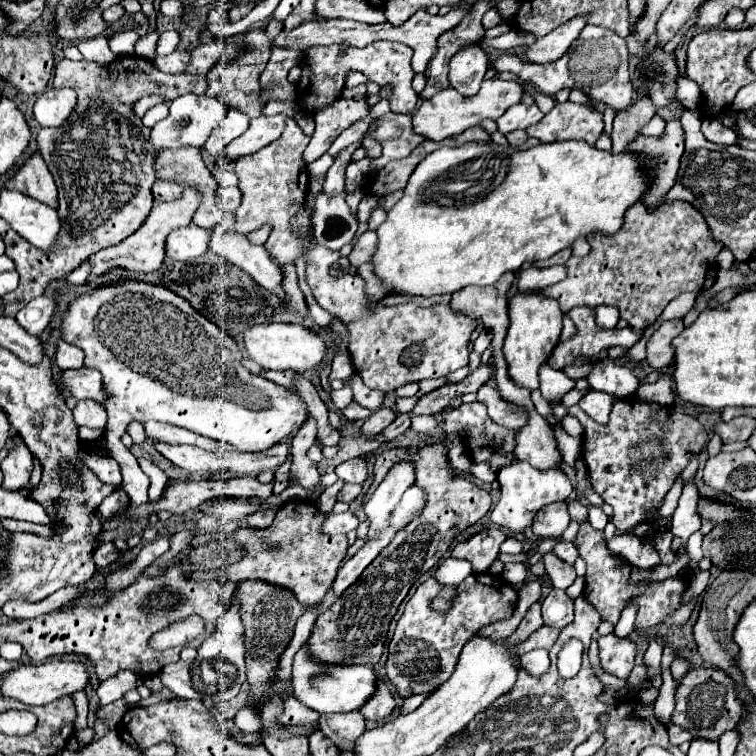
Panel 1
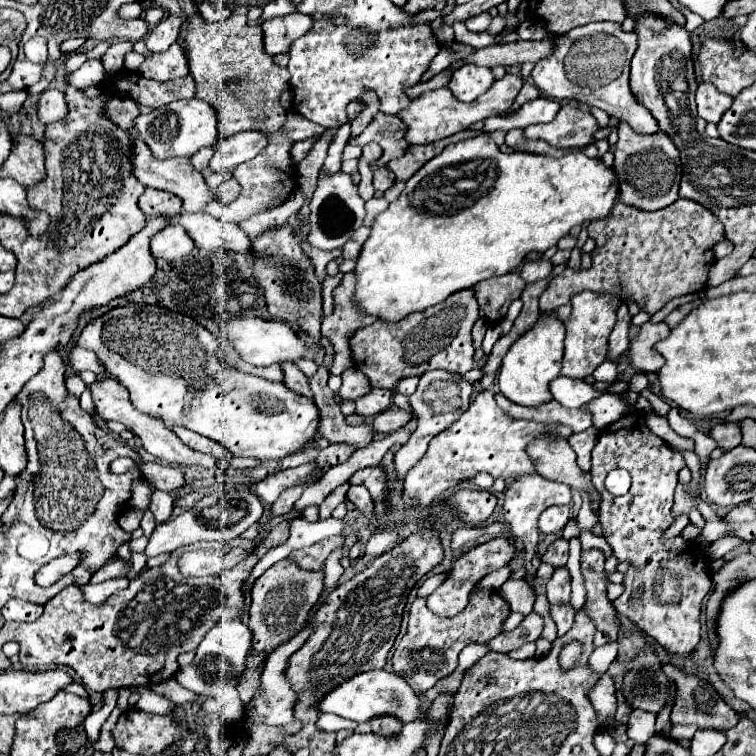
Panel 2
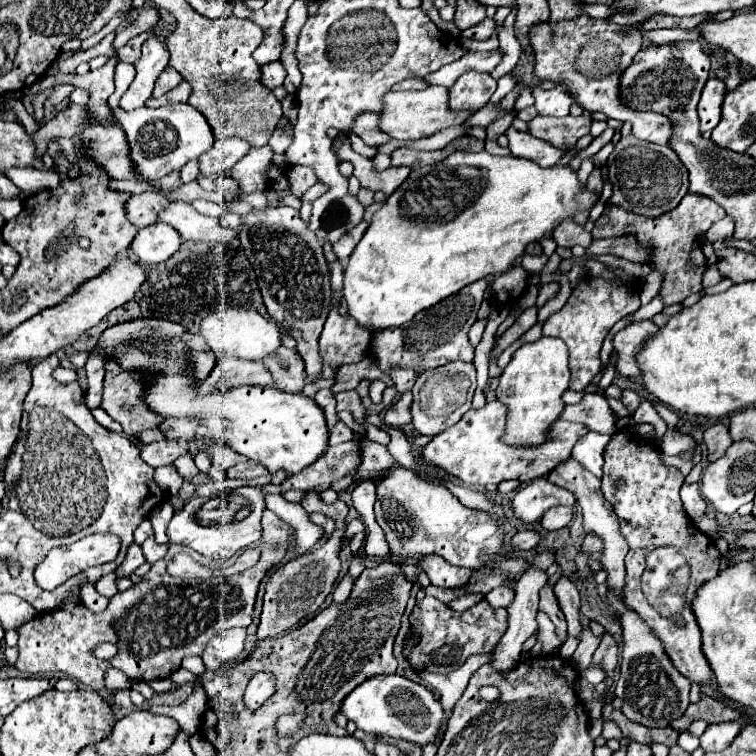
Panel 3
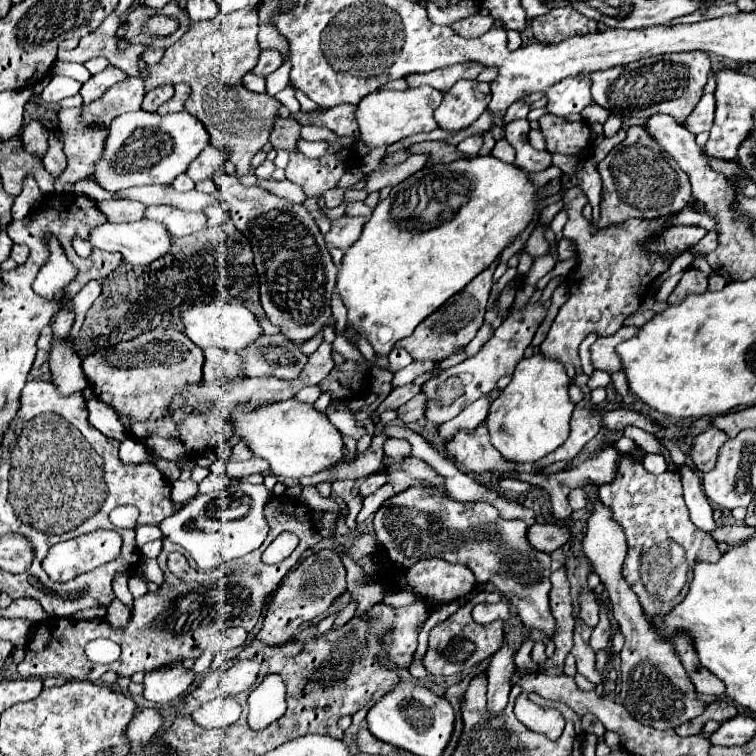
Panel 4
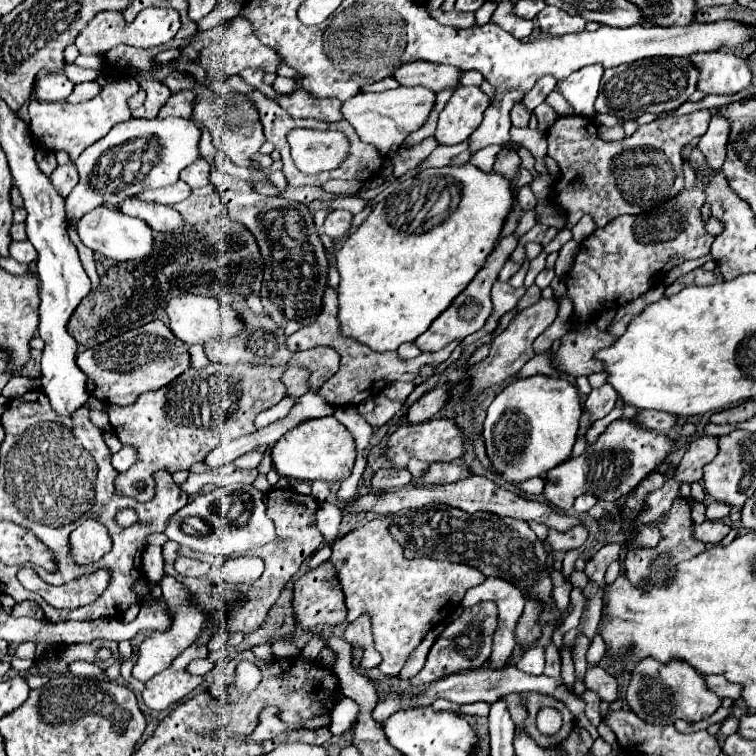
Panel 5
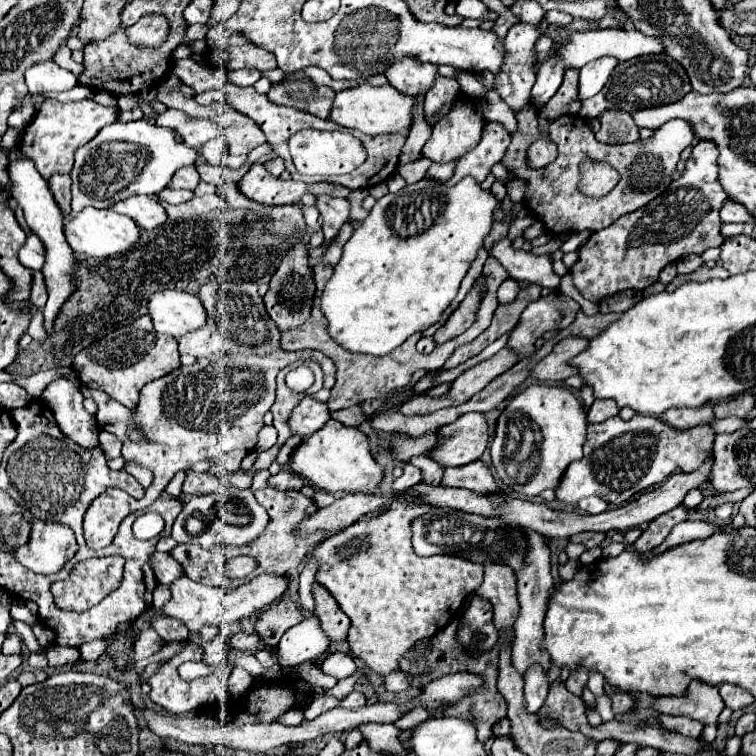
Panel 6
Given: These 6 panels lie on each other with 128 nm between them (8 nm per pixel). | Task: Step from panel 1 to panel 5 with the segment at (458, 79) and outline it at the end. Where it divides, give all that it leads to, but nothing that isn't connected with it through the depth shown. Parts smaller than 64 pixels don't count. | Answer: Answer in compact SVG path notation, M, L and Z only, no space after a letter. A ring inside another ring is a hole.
M460 86L444 106L438 118L434 138L440 144L458 144L468 140L480 126L482 114L488 108L490 98L478 86Z

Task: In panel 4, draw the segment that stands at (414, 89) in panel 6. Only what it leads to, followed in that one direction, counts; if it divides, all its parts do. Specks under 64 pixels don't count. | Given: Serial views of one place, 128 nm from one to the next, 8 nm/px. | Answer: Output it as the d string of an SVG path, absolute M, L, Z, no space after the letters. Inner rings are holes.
M468 62L468 64L452 64L440 70L432 70L426 74L412 74L406 78L406 82L416 88L420 84L428 84L440 92L448 92L458 80L462 78L476 78L484 70L484 64Z

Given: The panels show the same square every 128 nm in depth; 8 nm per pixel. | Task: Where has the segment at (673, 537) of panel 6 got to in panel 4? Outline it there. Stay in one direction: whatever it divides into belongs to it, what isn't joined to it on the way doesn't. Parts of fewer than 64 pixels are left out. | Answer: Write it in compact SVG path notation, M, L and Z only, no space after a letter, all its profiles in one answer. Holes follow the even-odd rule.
M722 526L712 532L712 538L716 542L726 542L728 546L736 546L750 540L752 534L754 534L754 528L748 528L748 526Z

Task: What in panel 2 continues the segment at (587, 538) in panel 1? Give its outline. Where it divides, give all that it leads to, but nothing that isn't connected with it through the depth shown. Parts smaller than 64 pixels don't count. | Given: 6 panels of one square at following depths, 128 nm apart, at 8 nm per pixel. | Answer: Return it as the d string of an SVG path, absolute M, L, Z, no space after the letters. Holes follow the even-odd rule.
M592 548L582 552L582 574L586 580L586 612L596 622L598 630L610 634L610 638L616 640L620 620L618 612L612 608L612 602L606 596L606 586L610 578L604 572L604 560L600 550Z

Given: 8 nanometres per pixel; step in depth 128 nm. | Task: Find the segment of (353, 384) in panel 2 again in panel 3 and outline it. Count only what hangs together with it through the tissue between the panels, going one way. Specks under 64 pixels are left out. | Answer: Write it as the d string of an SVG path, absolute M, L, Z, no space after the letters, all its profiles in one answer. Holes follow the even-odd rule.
M370 380L370 386L368 386L368 392L370 392L370 400L380 404L382 402L382 392L384 392L386 384L382 380Z

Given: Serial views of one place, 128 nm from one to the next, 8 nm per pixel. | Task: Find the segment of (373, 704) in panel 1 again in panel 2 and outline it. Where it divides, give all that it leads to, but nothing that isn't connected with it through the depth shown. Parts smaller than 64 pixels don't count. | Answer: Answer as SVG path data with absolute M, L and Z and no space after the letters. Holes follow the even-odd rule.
M384 714L384 716L374 716L374 718L370 720L370 726L372 726L372 732L376 732L376 734L394 736L396 732L400 732L402 722L400 722L396 716Z

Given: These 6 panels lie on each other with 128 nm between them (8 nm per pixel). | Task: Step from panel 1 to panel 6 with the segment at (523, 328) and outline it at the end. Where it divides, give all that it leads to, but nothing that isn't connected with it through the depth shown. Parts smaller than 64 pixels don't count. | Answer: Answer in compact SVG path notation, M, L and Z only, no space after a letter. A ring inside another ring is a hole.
M532 384L522 392L510 396L506 408L496 420L494 438L490 442L494 472L506 488L524 496L538 496L546 488L556 488L560 476L564 474L564 468L582 456L584 434L584 406L568 388Z

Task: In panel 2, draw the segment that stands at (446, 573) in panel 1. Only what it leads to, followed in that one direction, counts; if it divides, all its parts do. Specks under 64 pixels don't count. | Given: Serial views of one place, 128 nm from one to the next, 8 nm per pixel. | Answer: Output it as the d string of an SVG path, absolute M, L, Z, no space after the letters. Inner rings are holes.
M446 573L433 575L426 579L420 586L417 595L427 598L434 590L436 590L446 579Z

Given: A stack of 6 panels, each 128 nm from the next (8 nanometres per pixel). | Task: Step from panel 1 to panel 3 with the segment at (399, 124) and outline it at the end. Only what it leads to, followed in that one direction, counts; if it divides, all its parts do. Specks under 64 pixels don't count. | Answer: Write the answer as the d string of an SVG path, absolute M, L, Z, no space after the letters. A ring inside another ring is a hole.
M364 112L364 116L358 116L350 130L354 130L368 146L380 146L392 140L386 132L380 130L380 116L374 112Z

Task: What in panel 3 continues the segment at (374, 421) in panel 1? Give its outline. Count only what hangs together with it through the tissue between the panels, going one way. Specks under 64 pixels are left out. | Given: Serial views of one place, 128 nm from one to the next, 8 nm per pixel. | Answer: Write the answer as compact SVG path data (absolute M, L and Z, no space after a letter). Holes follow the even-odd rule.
M404 394L394 406L390 406L384 414L384 424L390 428L402 428L406 426L412 418L410 418L410 404L412 404L412 394Z

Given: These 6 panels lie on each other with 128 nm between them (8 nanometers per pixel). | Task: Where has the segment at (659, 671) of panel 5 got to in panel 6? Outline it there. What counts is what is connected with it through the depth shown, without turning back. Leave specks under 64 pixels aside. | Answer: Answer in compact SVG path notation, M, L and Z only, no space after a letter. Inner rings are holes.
M694 678L688 684L684 696L656 696L652 708L658 714L688 716L700 720L702 724L718 724L724 702L718 694L718 688Z

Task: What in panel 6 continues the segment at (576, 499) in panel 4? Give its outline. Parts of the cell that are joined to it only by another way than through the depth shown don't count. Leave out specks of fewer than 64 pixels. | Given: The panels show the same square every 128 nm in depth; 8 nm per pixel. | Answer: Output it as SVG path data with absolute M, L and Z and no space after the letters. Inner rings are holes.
M590 496L590 498L582 498L578 502L578 508L586 514L600 514L608 508L608 504L602 500L602 498L596 498L596 496Z

